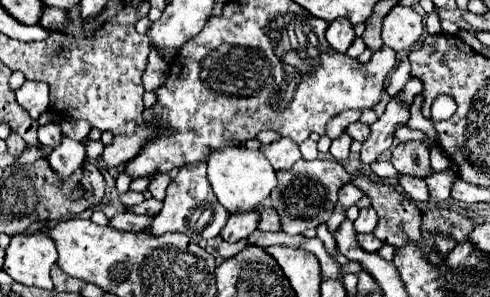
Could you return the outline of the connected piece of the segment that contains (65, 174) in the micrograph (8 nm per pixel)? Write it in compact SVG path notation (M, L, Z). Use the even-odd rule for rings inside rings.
M63 136L61 146L53 148L53 152L47 156L51 170L57 172L57 176L61 180L69 180L71 174L81 168L83 160L85 160L85 148L81 142L75 142L67 136Z

